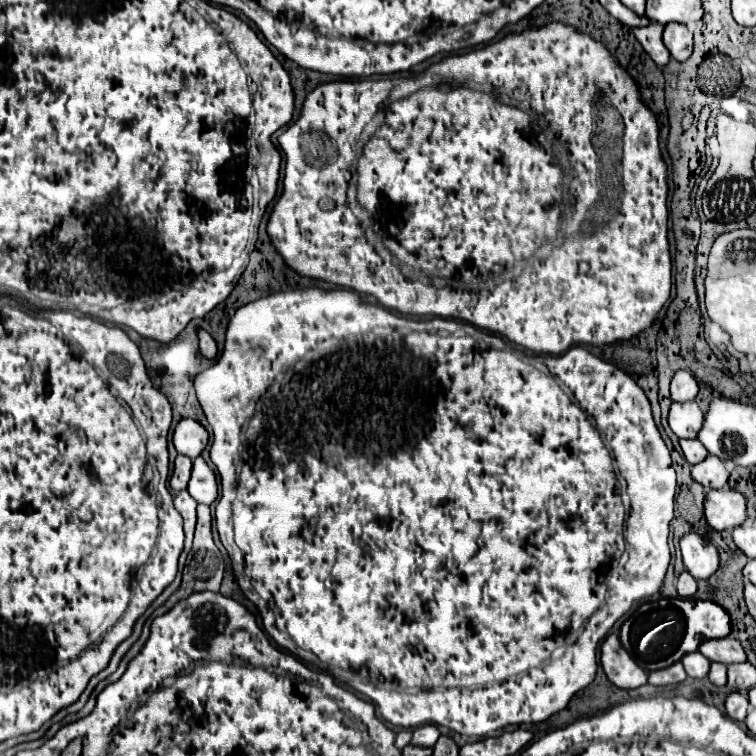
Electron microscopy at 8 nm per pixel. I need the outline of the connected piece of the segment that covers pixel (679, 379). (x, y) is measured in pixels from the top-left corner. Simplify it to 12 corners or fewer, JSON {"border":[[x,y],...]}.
{"border":[[680,370],[674,374],[670,394],[674,402],[698,396],[696,378]]}

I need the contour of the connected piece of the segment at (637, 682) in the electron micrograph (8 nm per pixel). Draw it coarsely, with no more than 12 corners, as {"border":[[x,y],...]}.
{"border":[[608,636],[600,648],[606,678],[624,690],[646,684],[646,672]]}

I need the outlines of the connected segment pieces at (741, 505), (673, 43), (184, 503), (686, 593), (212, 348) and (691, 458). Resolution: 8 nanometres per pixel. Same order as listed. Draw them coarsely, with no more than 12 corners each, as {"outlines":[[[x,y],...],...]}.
{"outlines":[[[710,490],[704,514],[716,532],[746,520],[744,496]],[[666,24],[664,46],[674,60],[692,54],[692,32],[684,24]],[[188,490],[174,498],[174,506],[184,518],[186,552],[192,546],[196,526],[196,500]],[[688,572],[678,576],[678,594],[692,598],[696,594],[696,580]],[[200,332],[200,354],[216,356],[216,342],[208,332]],[[680,440],[684,458],[690,464],[708,456],[698,440]]]}

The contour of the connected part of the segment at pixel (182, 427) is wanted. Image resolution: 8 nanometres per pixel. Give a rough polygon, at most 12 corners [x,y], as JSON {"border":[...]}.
{"border":[[186,418],[174,428],[178,454],[194,460],[206,448],[208,432]]}

